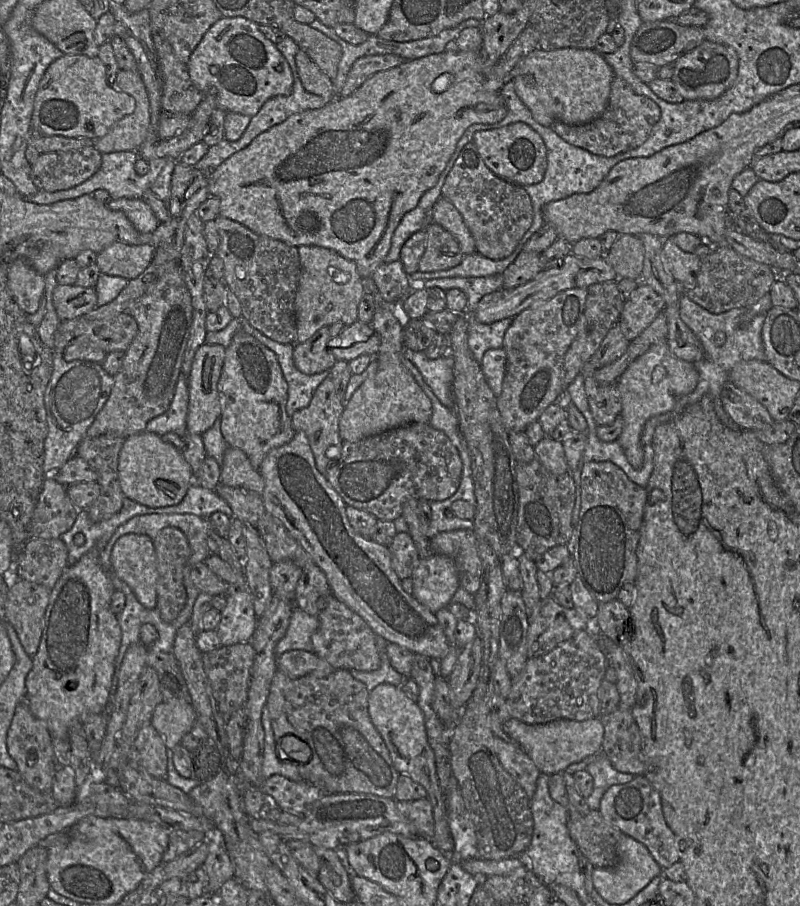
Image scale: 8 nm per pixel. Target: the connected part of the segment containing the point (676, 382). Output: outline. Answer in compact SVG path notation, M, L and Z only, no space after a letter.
M662 341L638 356L618 378L616 385L621 400L620 416L623 429L617 442L623 449L629 463L635 467L643 466L644 449L641 434L650 418L672 411L683 396L692 393L699 382L699 372L693 362L676 357L667 342Z

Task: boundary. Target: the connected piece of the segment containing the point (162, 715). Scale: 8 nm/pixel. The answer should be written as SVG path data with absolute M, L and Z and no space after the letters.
M180 699L165 700L153 713L151 724L164 738L166 747L173 750L191 732L197 712L191 702Z

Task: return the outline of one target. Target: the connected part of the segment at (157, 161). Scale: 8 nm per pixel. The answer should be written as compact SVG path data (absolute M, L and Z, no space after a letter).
M119 151L119 152L112 152L112 153L105 153L105 154L102 154L102 164L99 168L99 170L91 177L89 178L88 180L86 180L85 182L73 187L73 188L70 188L70 189L67 189L67 190L62 190L62 191L56 191L56 192L47 192L47 191L43 191L43 190L39 190L36 194L26 198L28 199L29 201L33 202L33 203L37 203L37 204L53 204L55 202L58 202L58 201L61 201L61 200L69 200L69 199L75 199L75 198L78 198L79 196L82 196L82 195L85 195L85 194L92 194L94 191L98 190L98 189L103 189L103 190L106 190L111 198L113 200L117 200L117 199L121 199L121 198L132 198L132 199L142 199L142 196L144 194L144 192L148 189L151 189L152 185L154 184L154 182L156 181L157 177L159 176L160 172L163 170L163 168L166 166L166 164L169 162L169 160L174 160L174 159L169 159L169 158L153 158L153 159L150 159L148 160L148 164L149 164L149 171L147 172L147 174L144 174L144 175L138 175L135 171L135 162L138 158L141 158L140 154L139 154L139 151Z

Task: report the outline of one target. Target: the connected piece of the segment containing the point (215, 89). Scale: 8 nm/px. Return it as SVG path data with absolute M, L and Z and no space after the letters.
M223 16L208 29L189 58L188 70L192 82L204 96L215 94L217 109L250 117L256 115L268 99L291 94L294 83L289 63L276 44L264 36L257 23L240 16Z

